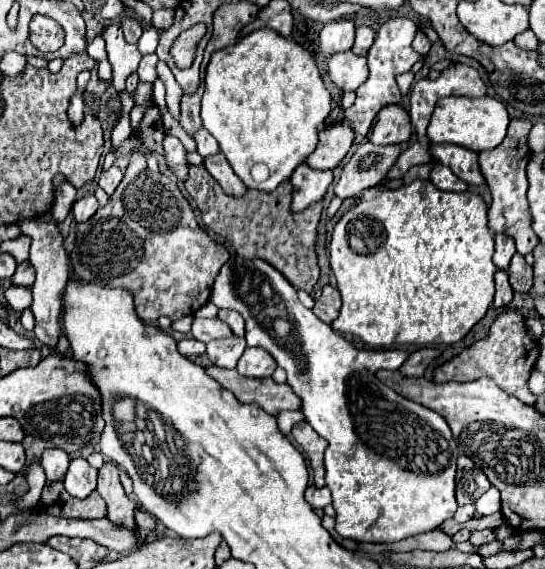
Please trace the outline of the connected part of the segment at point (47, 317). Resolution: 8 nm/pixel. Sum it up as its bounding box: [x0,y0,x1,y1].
[19,219,69,351]

